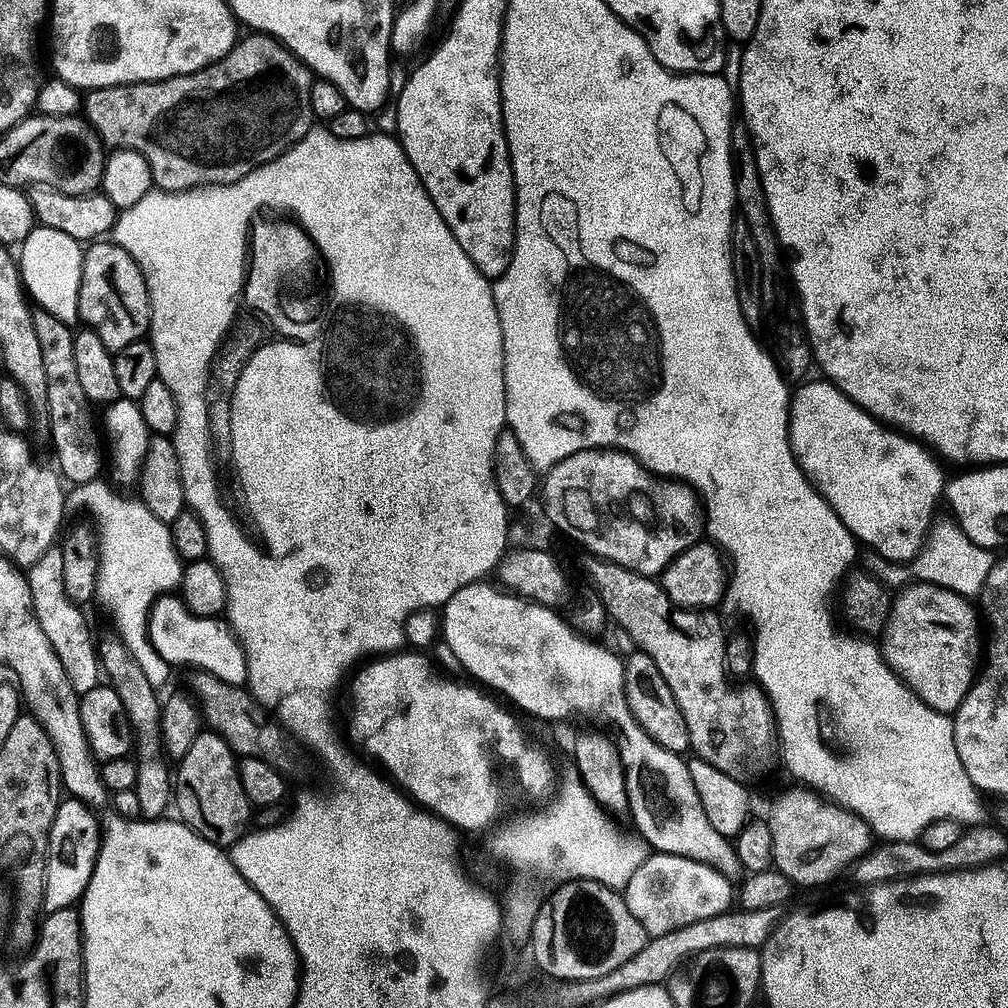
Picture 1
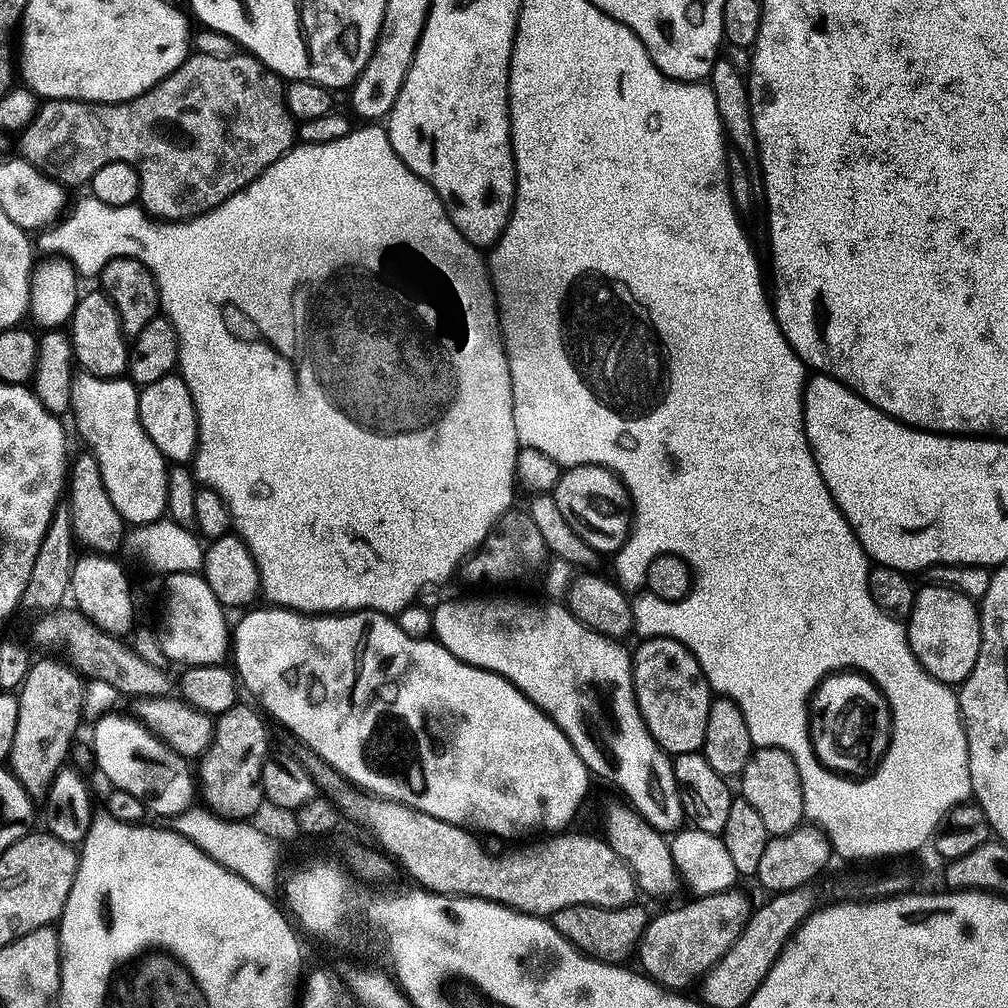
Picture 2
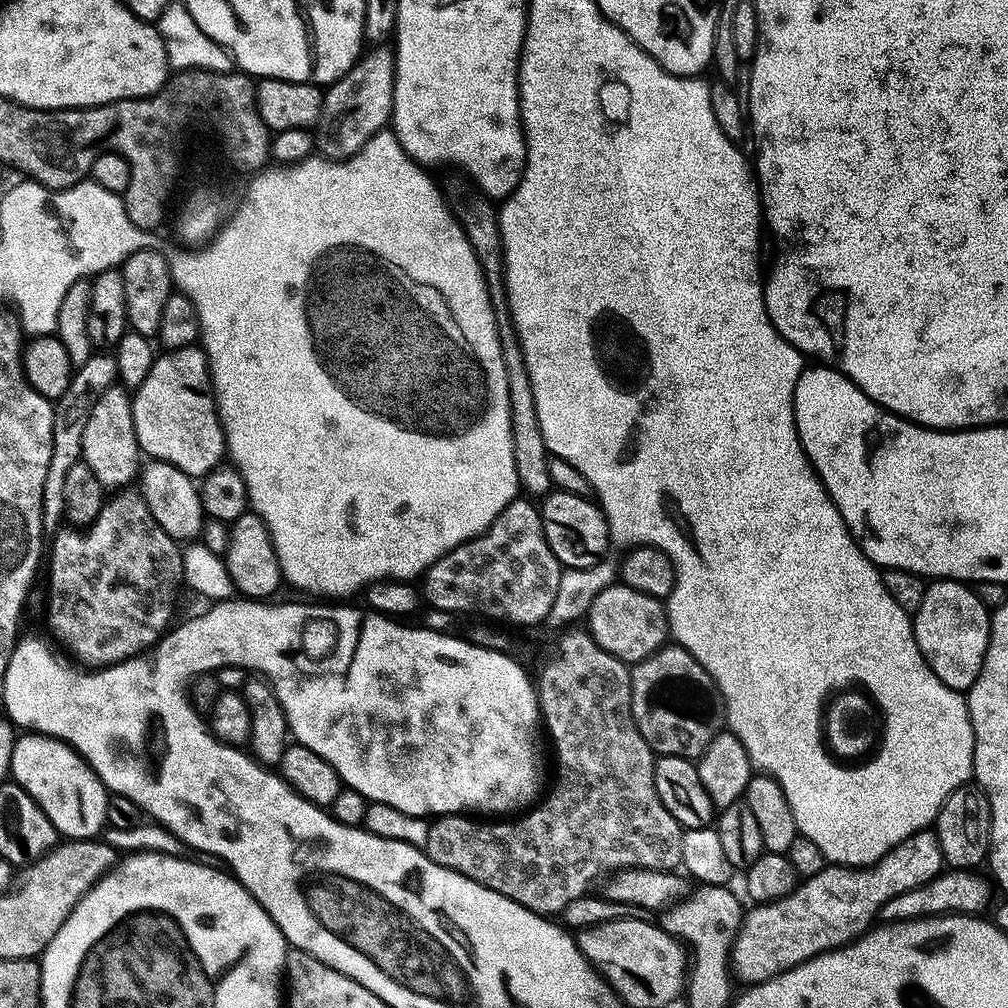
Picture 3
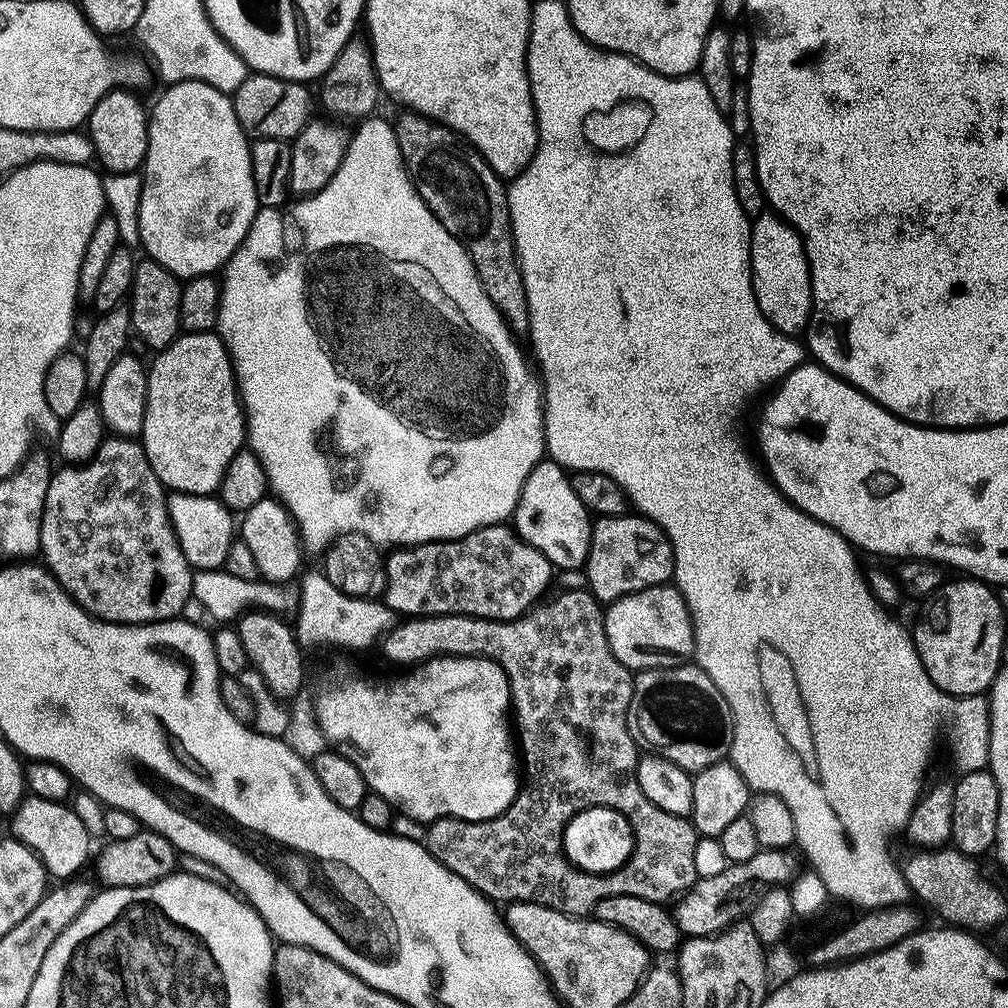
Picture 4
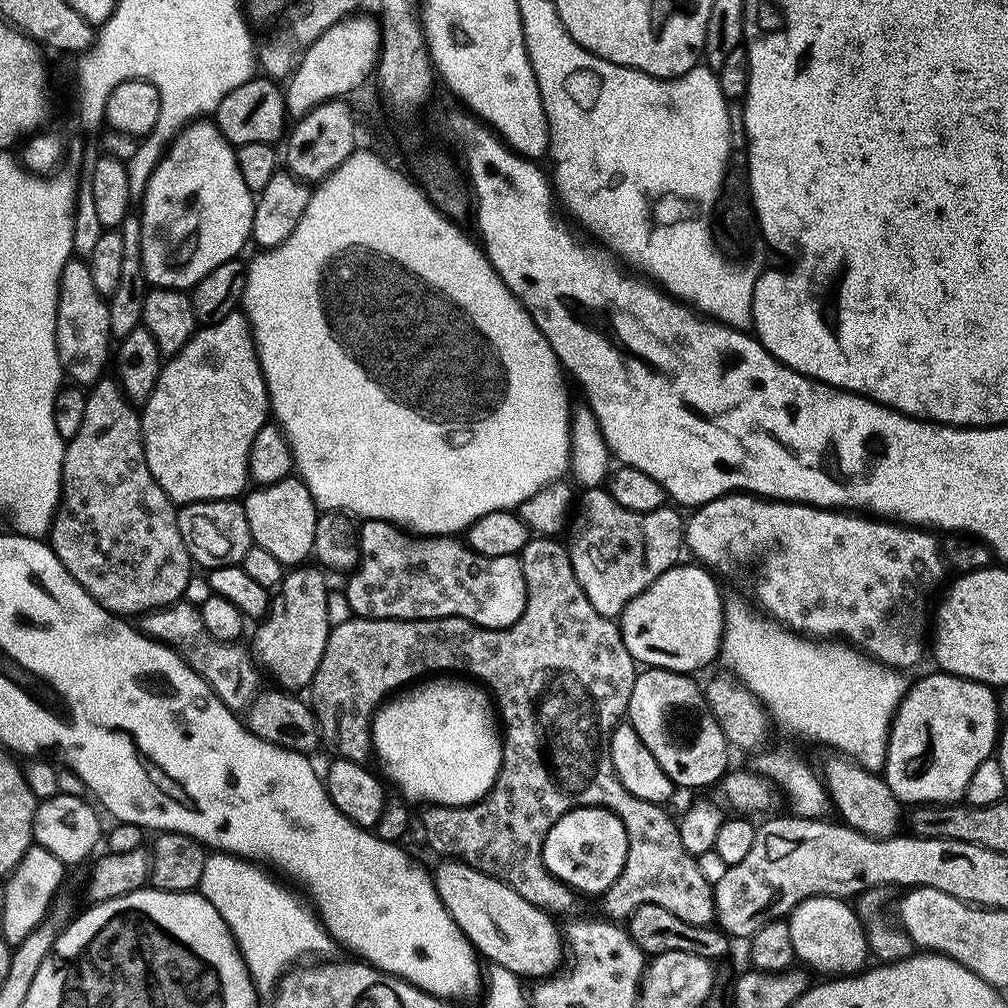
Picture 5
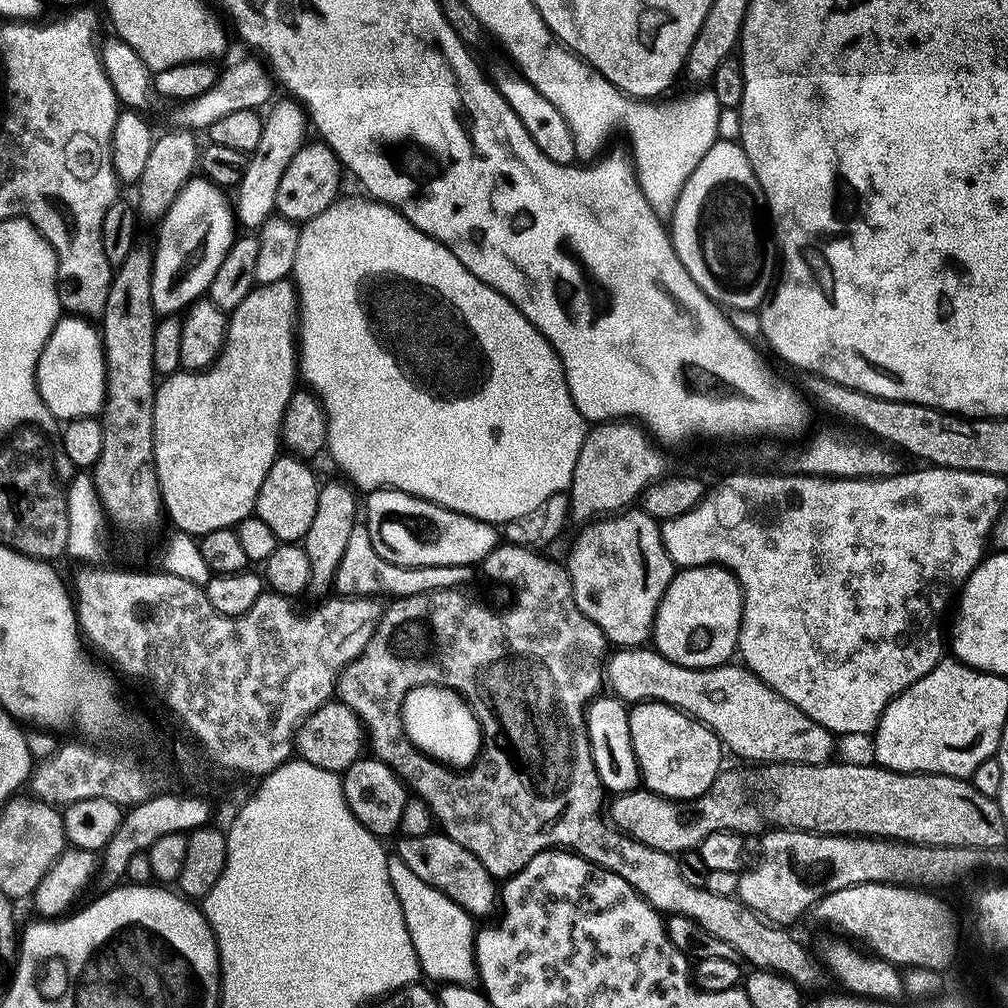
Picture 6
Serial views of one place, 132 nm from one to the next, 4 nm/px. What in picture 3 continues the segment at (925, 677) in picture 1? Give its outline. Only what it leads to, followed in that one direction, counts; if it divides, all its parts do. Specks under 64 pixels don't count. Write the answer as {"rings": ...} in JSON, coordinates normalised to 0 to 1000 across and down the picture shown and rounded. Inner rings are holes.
{"rings":[[[947,575],[926,578],[913,606],[908,608],[909,636],[917,655],[938,681],[958,688],[970,677],[984,632],[984,612],[961,580]]]}

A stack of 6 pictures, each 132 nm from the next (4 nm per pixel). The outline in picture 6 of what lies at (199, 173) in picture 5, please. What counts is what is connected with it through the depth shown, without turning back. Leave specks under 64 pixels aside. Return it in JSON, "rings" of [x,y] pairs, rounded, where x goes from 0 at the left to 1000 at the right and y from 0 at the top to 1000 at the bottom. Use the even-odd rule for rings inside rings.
{"rings":[[[192,177],[179,189],[170,208],[166,210],[158,223],[159,234],[153,244],[154,264],[150,274],[150,299],[158,314],[171,315],[177,310],[182,311],[202,293],[207,291],[216,272],[216,267],[224,258],[236,234],[236,220],[229,197],[221,188],[201,177]]]}

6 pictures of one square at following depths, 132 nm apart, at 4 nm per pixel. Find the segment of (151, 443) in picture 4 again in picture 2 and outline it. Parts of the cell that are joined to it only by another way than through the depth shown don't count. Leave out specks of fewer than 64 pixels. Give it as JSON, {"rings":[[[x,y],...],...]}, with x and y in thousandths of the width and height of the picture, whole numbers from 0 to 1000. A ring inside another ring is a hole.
{"rings":[[[172,371],[161,375],[161,379],[153,379],[153,383],[139,389],[140,419],[145,429],[152,436],[157,446],[164,455],[175,462],[187,462],[193,457],[194,447],[198,445],[198,420],[192,403],[192,395],[185,383],[182,373]]]}

